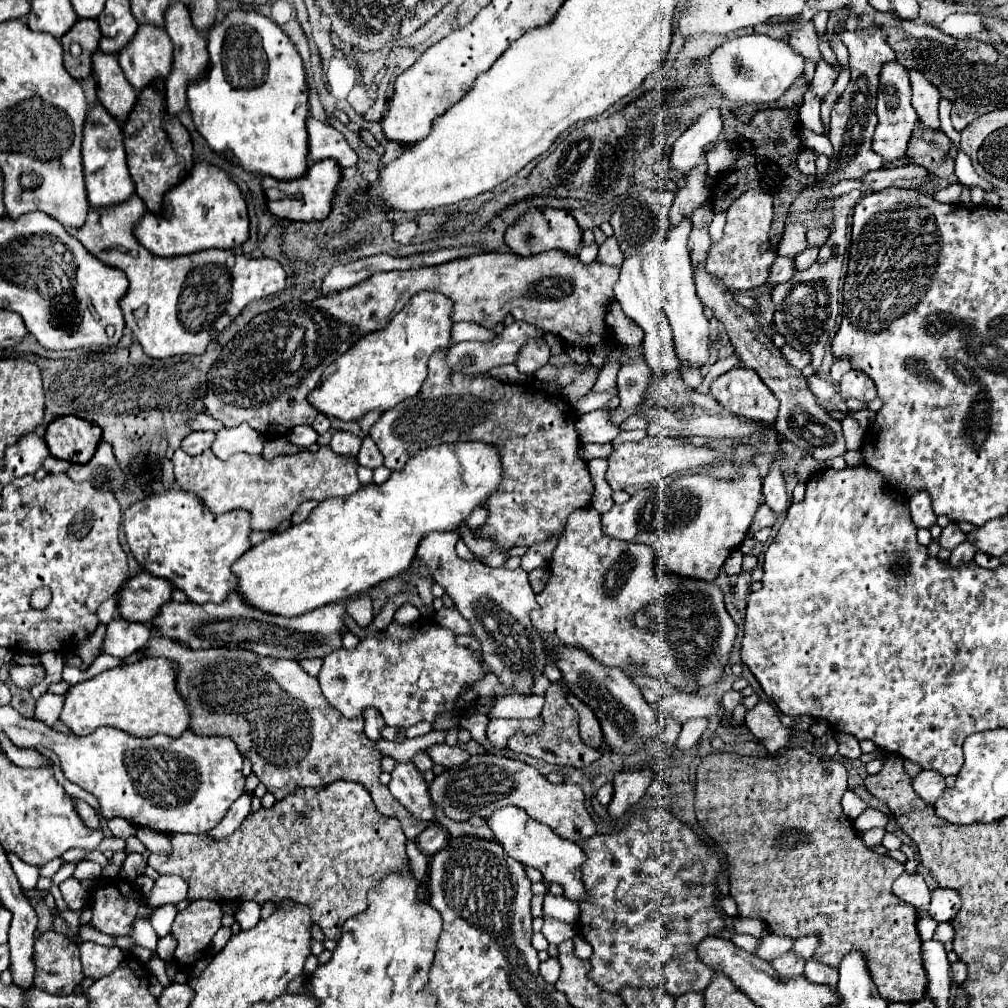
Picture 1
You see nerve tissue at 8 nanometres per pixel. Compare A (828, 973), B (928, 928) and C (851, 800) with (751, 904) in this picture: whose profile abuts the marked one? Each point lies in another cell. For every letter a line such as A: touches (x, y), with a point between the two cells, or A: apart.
A: touches (824, 963)
B: touches (918, 931)
C: touches (842, 807)

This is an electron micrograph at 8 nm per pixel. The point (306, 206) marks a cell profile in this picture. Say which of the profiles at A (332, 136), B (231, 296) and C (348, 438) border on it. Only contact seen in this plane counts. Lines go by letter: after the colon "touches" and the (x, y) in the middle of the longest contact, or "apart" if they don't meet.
A: touches (331, 159)
B: apart
C: apart

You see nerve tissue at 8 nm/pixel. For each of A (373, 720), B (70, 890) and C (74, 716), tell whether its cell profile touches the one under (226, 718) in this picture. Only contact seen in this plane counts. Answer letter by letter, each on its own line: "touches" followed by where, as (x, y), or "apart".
A: touches (364, 731)
B: apart
C: touches (175, 684)

